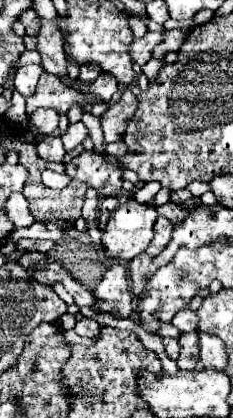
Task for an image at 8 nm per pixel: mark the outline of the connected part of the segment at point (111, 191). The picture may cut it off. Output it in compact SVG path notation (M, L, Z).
M81 152L69 164L65 164L65 172L75 180L85 182L89 188L95 188L101 198L117 196L121 192L121 170L115 164L107 162L99 152Z

